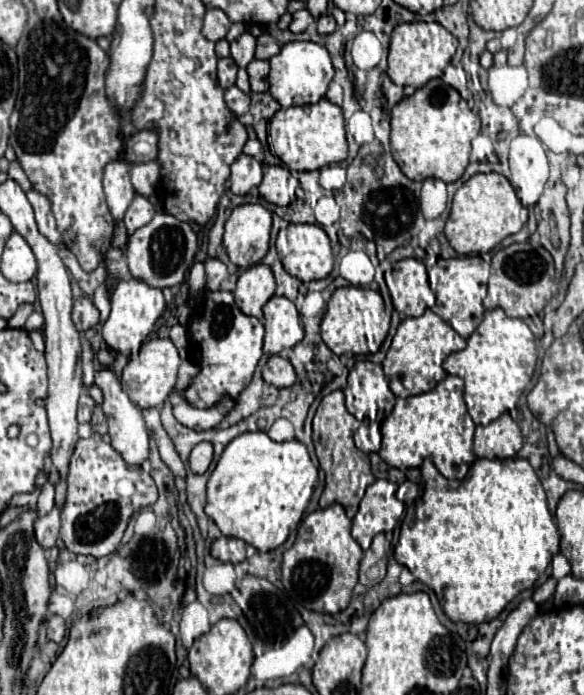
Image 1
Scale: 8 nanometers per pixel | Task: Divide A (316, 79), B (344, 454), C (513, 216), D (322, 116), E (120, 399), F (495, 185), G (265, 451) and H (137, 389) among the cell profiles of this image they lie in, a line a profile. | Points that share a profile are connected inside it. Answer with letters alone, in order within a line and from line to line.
A
B
C F
D
E
G
H

